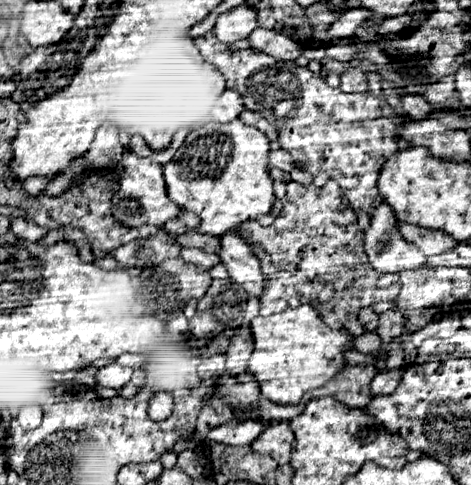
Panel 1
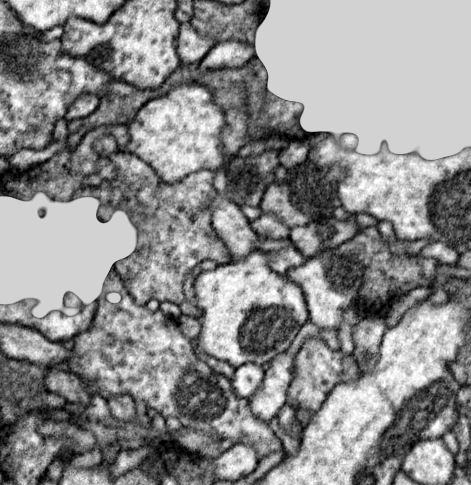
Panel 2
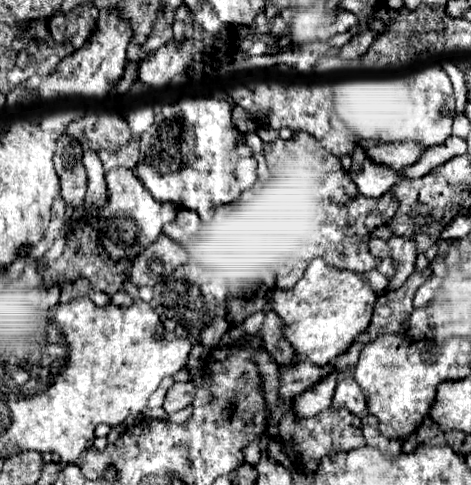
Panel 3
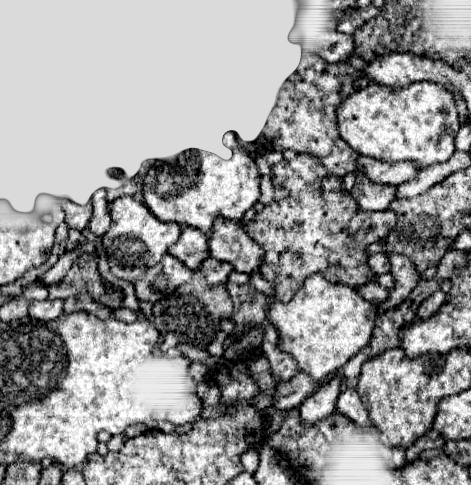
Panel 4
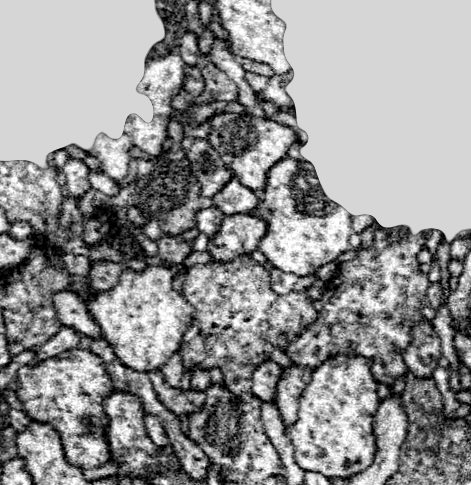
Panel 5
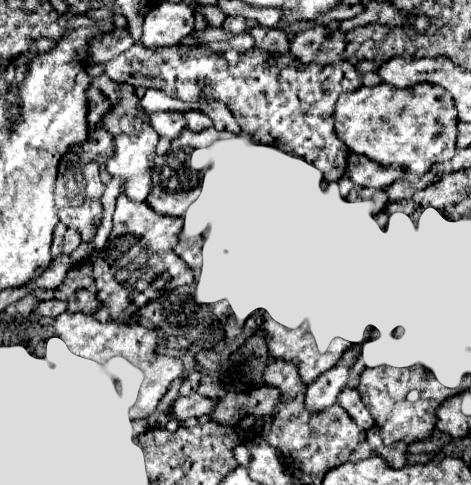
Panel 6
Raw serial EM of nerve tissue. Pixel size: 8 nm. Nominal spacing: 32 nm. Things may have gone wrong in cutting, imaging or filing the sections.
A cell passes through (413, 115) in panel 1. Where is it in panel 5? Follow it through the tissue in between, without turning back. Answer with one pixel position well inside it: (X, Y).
(422, 357)

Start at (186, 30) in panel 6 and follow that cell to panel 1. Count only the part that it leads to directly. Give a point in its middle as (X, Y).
(236, 24)

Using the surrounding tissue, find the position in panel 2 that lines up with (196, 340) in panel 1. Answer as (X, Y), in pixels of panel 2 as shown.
(274, 144)

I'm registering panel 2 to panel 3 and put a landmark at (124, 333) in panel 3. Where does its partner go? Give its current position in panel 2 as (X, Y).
(376, 188)

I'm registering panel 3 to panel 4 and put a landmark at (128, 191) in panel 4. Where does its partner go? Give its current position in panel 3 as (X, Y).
(123, 162)

